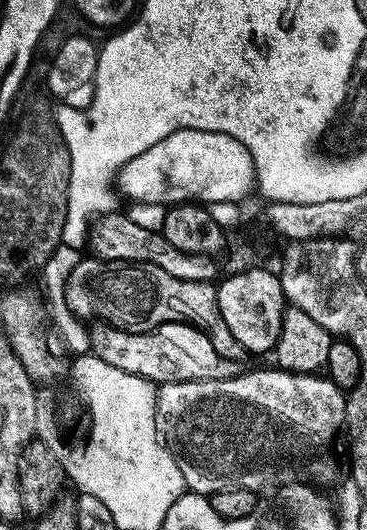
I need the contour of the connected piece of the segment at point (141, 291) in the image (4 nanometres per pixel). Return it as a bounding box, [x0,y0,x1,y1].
[66,258,242,360]

